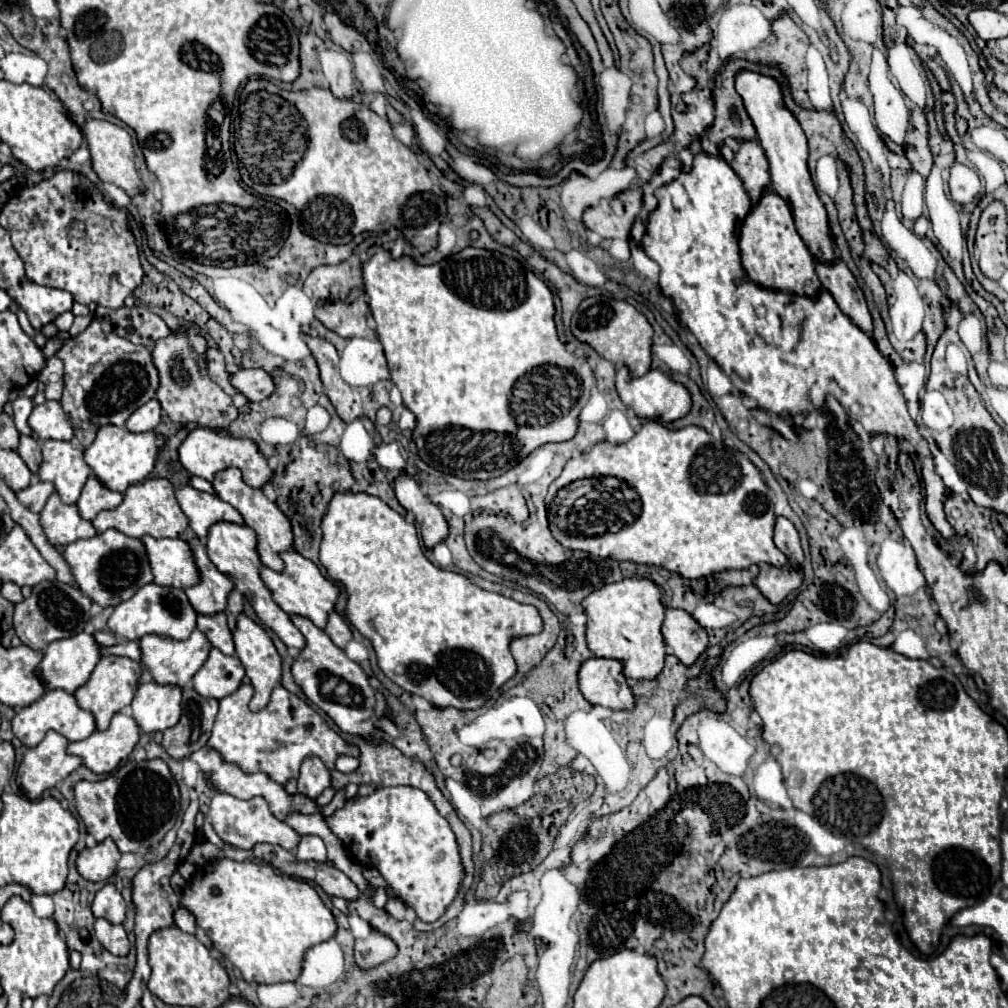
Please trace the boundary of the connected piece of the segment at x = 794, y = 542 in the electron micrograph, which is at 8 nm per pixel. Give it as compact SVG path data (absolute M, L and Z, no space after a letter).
M781 516L775 522L775 546L787 556L793 570L799 570L799 566L803 564L803 550L799 544L799 534L795 526L787 518L781 518Z

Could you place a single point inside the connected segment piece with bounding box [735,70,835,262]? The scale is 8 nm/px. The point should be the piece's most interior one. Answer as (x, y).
(784, 143)

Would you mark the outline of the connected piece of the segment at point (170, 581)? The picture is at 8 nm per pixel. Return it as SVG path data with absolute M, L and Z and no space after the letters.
M143 536L149 564L159 586L189 588L201 580L191 544L183 538L153 538Z

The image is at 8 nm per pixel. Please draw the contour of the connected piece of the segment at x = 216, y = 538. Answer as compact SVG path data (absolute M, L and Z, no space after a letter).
M217 522L209 528L209 536L207 536L207 554L211 558L211 562L217 566L219 572L223 572L225 576L229 576L235 584L235 588L253 604L255 614L259 616L259 620L269 626L289 648L297 648L303 650L305 648L305 638L299 632L299 628L291 622L289 614L285 614L277 602L273 600L271 590L263 584L259 570L261 570L261 560L257 554L257 534L247 528L247 526L239 526L239 524L231 524L231 522Z

